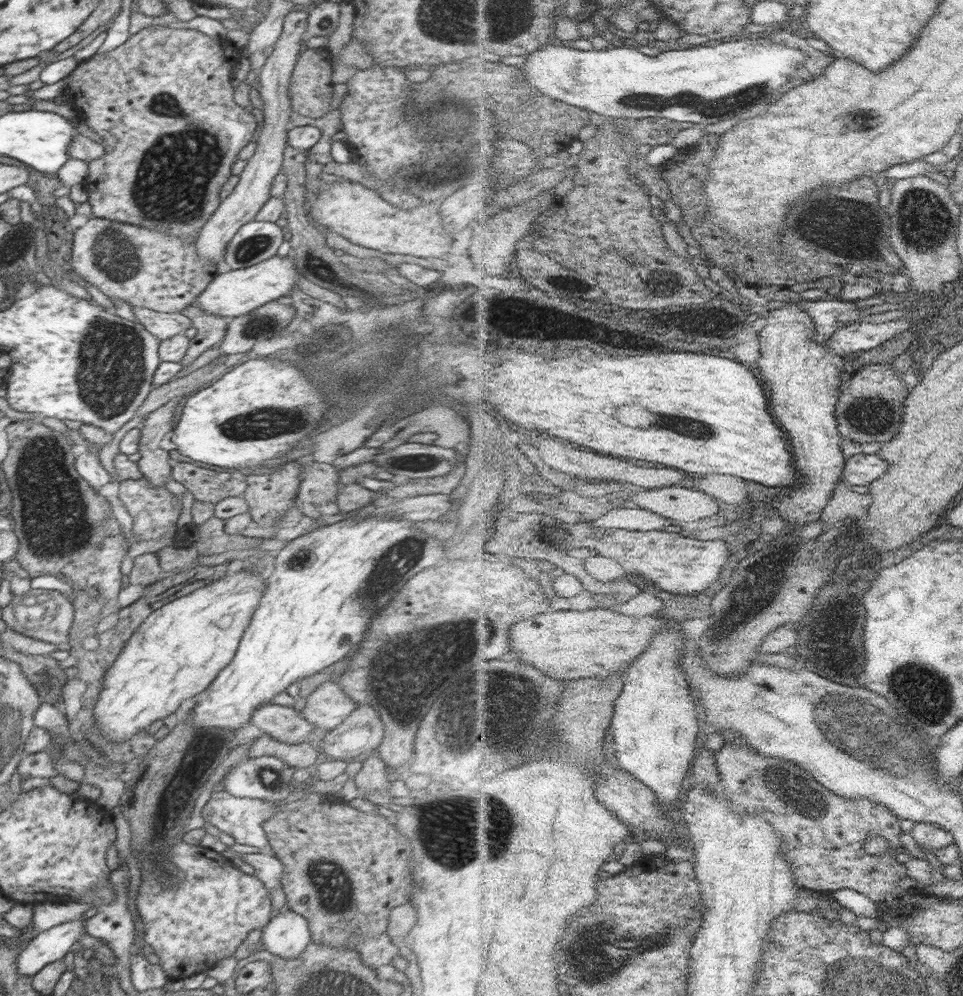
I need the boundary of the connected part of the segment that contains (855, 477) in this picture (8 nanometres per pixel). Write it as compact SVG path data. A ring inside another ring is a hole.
M880 452L874 454L859 453L848 457L845 468L846 480L852 485L871 485L875 480L882 478L891 469L889 462Z

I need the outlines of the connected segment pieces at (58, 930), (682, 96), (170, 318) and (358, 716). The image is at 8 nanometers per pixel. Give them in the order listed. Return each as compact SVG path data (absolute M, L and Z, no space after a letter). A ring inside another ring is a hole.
M83 915L80 919L69 920L62 924L57 924L48 930L43 930L38 933L29 944L23 947L21 953L17 956L16 964L18 966L18 974L22 976L33 976L39 970L42 970L47 964L56 962L64 957L67 952L70 952L70 948L74 944L80 942L80 938L85 934L85 921L87 915Z
M734 38L733 41L720 41L717 43L709 43L704 44L698 47L691 47L688 50L672 50L669 52L663 52L659 56L650 57L648 54L644 54L644 52L640 52L640 50L635 49L634 44L628 42L626 44L620 46L618 44L612 45L611 47L605 50L594 50L588 51L586 50L576 50L576 48L570 47L568 43L559 43L557 41L553 41L546 48L538 51L538 53L534 53L534 55L527 56L525 59L520 61L520 65L522 65L526 69L526 74L528 74L528 80L530 80L530 84L534 86L534 88L538 88L538 90L548 94L548 96L566 102L570 105L575 105L578 107L586 106L586 108L590 108L592 110L592 106L594 106L594 110L602 110L604 114L600 114L601 117L608 117L606 114L606 108L610 106L610 102L612 104L618 104L620 100L624 100L626 96L634 96L634 94L644 94L644 102L642 102L642 98L640 98L640 106L644 104L644 114L638 114L638 118L640 116L644 116L644 118L668 118L669 120L674 120L677 122L692 122L692 123L702 123L707 124L710 120L718 120L721 118L730 118L731 116L735 116L738 118L742 118L744 116L744 110L748 107L753 107L753 105L760 104L764 106L770 106L772 102L779 101L780 97L778 96L781 90L790 82L790 79L796 77L798 70L800 70L800 66L806 66L806 61L808 61L808 54L806 52L802 52L802 50L798 50L798 48L792 48L792 46L788 46L788 44L780 44L780 42L776 42L776 40L770 40L767 38L760 38L758 40L750 40L748 38Z
M133 306L133 308L137 320L160 341L183 335L186 330L193 328L193 322L182 312L160 313L141 306Z
M366 702L359 703L336 728L322 733L322 748L324 758L349 759L356 758L365 752L374 752L382 742L383 722L380 715Z

